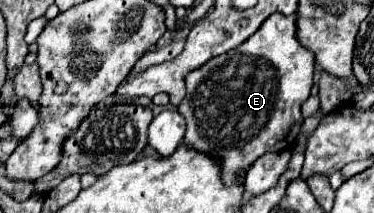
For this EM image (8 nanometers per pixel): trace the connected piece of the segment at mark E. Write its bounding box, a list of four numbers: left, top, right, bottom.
[178,16,314,186]

